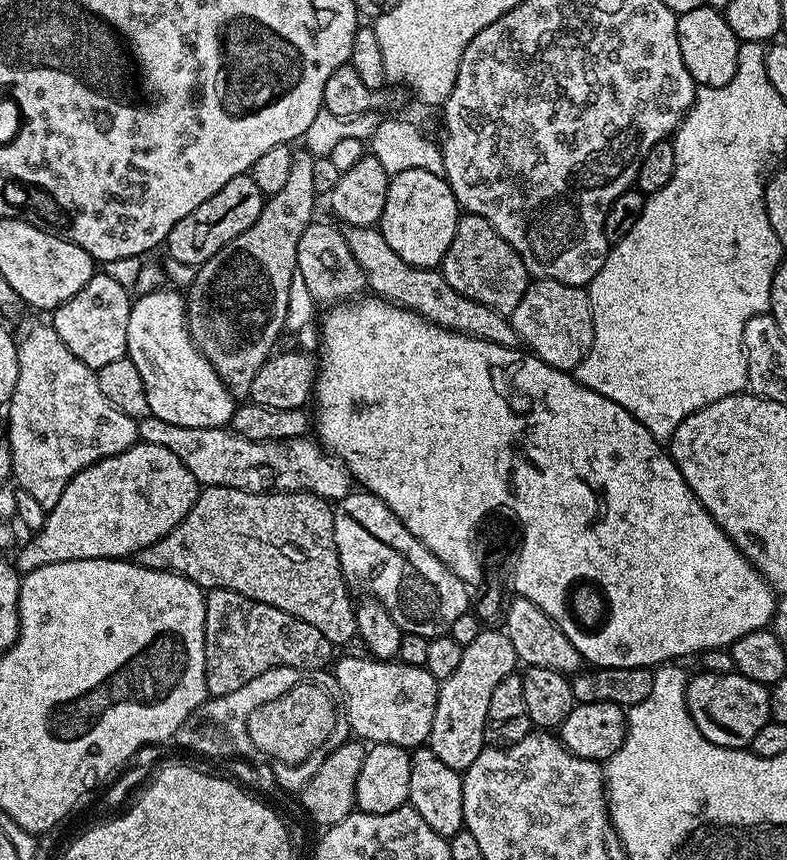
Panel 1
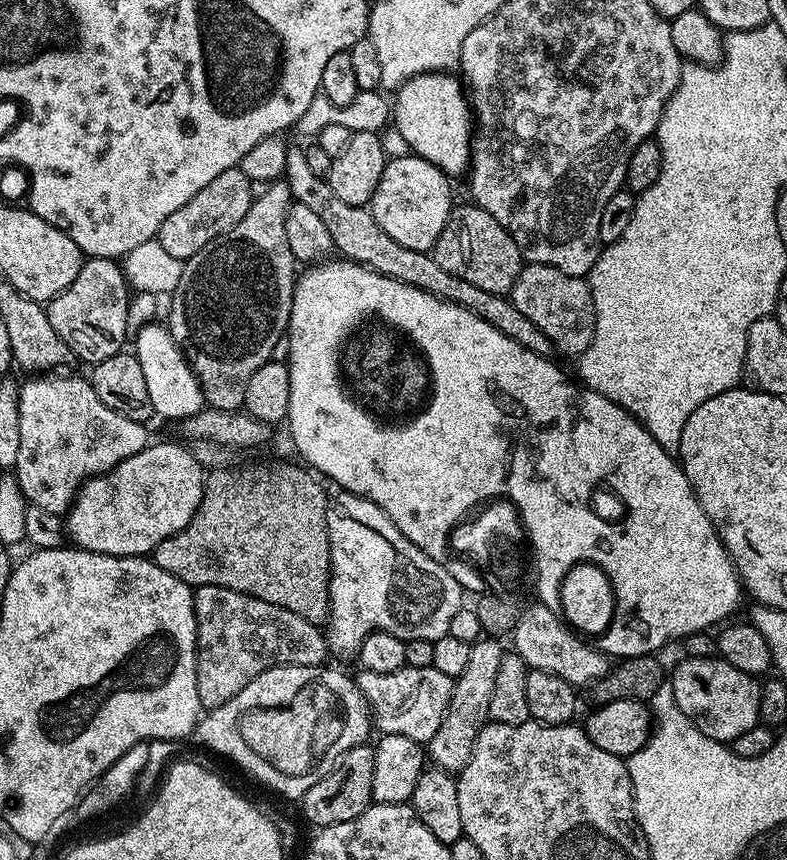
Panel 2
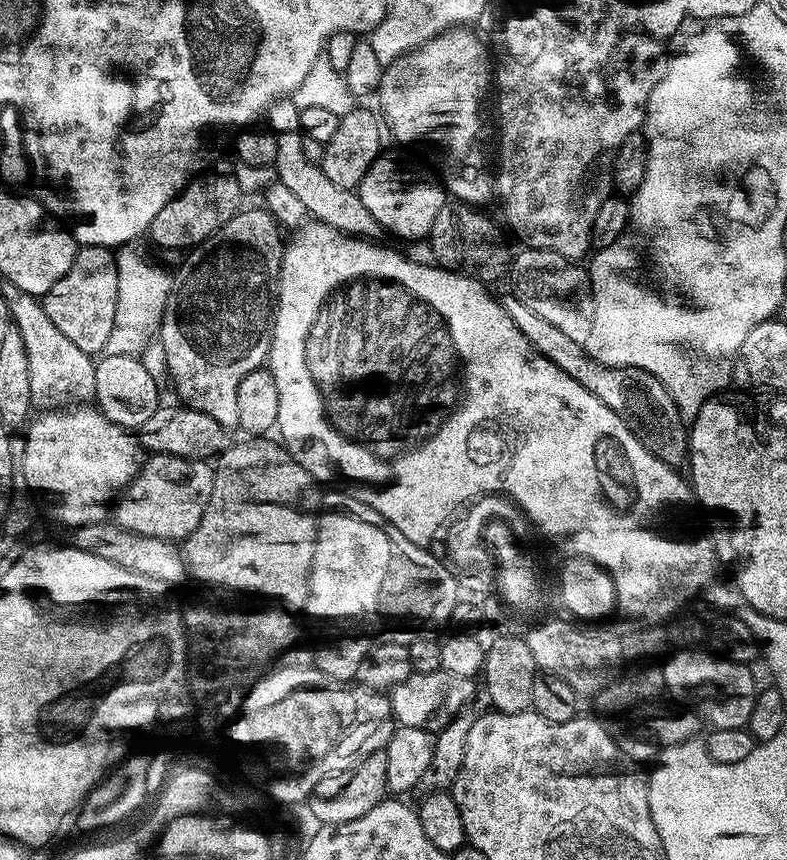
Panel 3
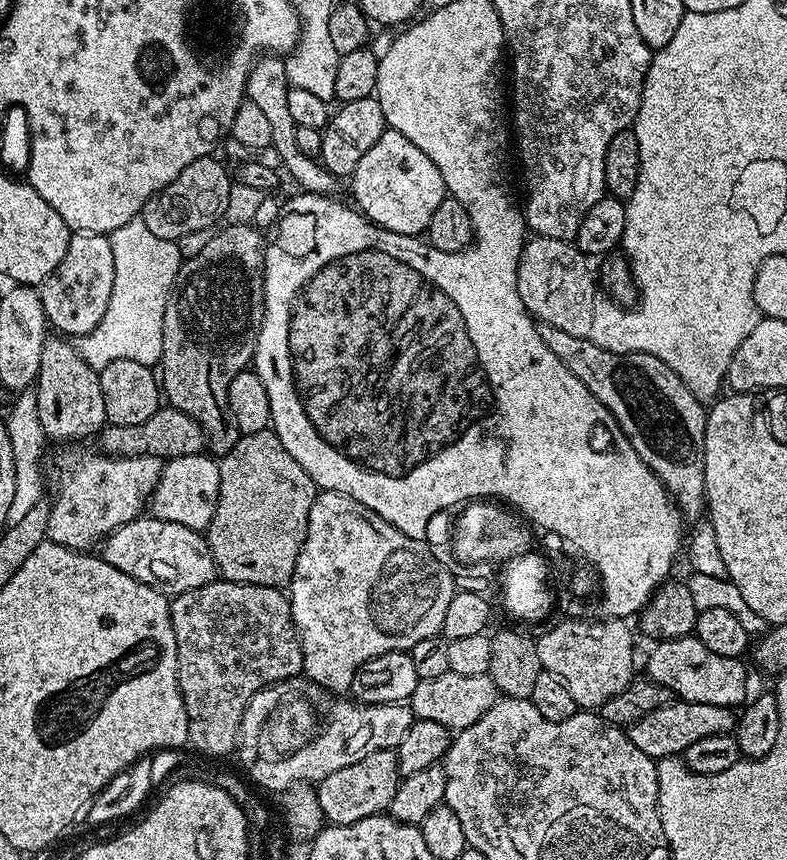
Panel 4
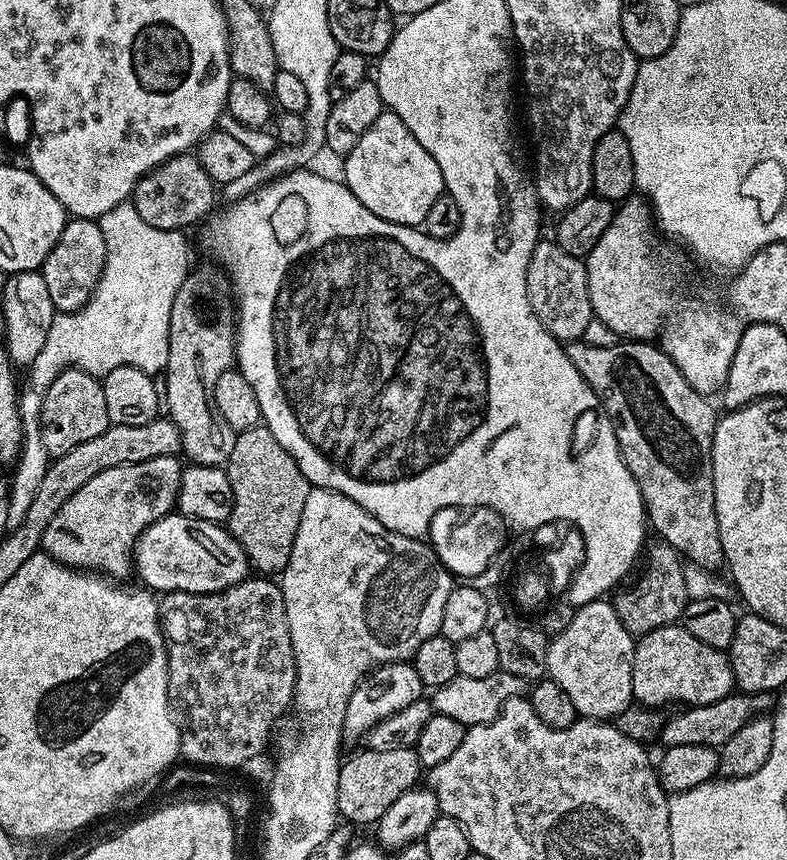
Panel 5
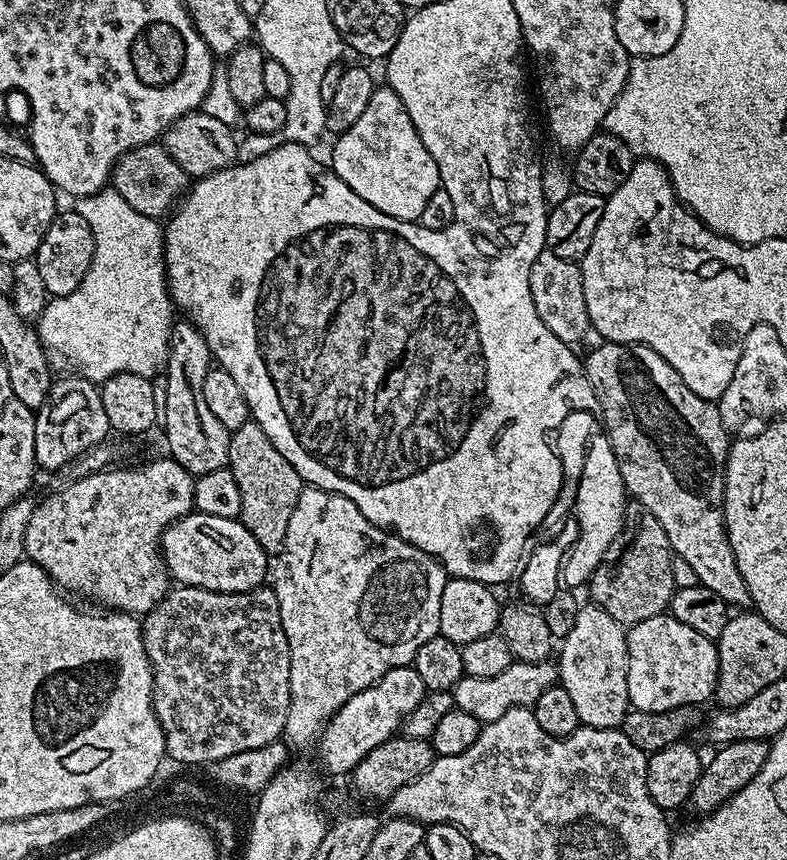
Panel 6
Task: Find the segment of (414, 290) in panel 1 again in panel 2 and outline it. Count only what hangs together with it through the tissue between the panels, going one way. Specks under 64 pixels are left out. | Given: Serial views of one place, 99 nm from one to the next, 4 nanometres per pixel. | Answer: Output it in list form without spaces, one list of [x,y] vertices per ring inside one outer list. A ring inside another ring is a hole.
[[[303,147],[288,148],[283,179],[292,192],[293,201],[300,206],[306,206],[309,210],[314,210],[314,214],[322,218],[326,230],[330,230],[333,249],[343,259],[353,260],[355,264],[364,264],[368,268],[373,268],[375,272],[386,274],[398,282],[406,282],[438,298],[454,302],[478,314],[478,318],[490,322],[490,326],[502,330],[502,334],[514,338],[514,342],[526,346],[526,350],[539,356],[553,355],[554,349],[550,338],[546,338],[546,334],[542,334],[542,330],[538,330],[538,326],[534,326],[534,322],[530,322],[530,318],[526,318],[526,314],[522,314],[522,310],[518,310],[518,306],[514,306],[508,296],[490,294],[486,290],[478,290],[478,286],[473,286],[470,282],[462,282],[462,278],[454,278],[454,274],[438,266],[435,255],[409,250],[407,246],[394,242],[394,238],[390,238],[390,234],[386,234],[386,230],[382,230],[382,226],[374,222],[371,211],[367,207],[359,208],[350,206],[350,202],[342,202],[342,198],[338,198],[330,190],[327,179],[314,174],[309,169]]]

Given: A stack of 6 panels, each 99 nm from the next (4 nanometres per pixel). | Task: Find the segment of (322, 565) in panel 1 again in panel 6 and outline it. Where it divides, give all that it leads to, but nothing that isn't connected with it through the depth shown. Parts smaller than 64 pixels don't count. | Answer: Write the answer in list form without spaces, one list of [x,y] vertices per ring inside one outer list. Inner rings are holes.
[[[249,422],[235,429],[230,435],[227,467],[232,469],[234,482],[242,493],[242,510],[238,517],[247,530],[258,538],[262,550],[269,554],[279,554],[290,526],[290,514],[298,506],[302,491],[302,481],[298,470],[278,454],[274,442],[266,438],[266,430],[255,422]]]

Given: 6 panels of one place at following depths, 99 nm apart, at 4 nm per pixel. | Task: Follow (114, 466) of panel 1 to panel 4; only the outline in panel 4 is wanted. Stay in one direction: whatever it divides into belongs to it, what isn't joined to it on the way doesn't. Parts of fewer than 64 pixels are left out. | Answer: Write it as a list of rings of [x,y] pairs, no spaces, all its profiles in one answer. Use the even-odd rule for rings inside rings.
[[[211,455],[174,458],[160,469],[158,486],[152,491],[150,512],[153,517],[163,522],[176,522],[181,526],[188,526],[190,530],[203,533],[214,518],[219,497],[220,466]]]

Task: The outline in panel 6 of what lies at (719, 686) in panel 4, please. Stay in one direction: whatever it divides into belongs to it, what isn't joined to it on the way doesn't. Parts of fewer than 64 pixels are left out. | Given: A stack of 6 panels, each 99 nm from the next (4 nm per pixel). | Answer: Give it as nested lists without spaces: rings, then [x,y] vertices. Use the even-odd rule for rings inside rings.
[[[661,614],[654,618],[646,618],[646,622],[638,622],[627,629],[628,634],[628,702],[632,708],[647,712],[661,712],[689,706],[704,706],[716,694],[718,682],[718,654],[716,642],[698,634],[694,626],[686,626],[686,622],[678,622],[670,614]]]

